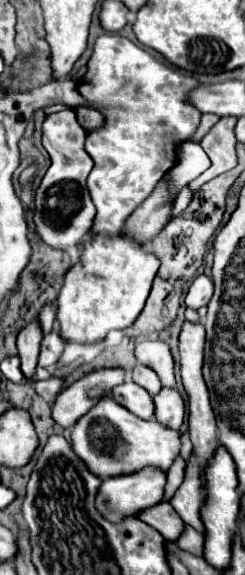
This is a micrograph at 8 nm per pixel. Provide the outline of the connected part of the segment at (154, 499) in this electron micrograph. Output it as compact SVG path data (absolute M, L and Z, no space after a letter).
M136 470L136 474L120 474L116 478L106 478L98 490L96 508L110 522L120 522L124 516L136 516L144 508L162 502L164 486L166 474L160 474L160 470Z

